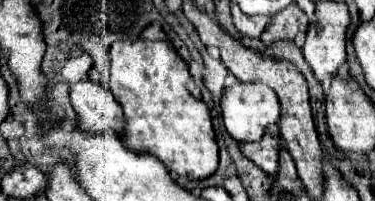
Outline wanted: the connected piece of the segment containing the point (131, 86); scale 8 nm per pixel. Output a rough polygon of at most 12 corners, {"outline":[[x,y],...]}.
{"outline":[[167,40],[113,42],[123,144],[201,180],[209,106]]}

